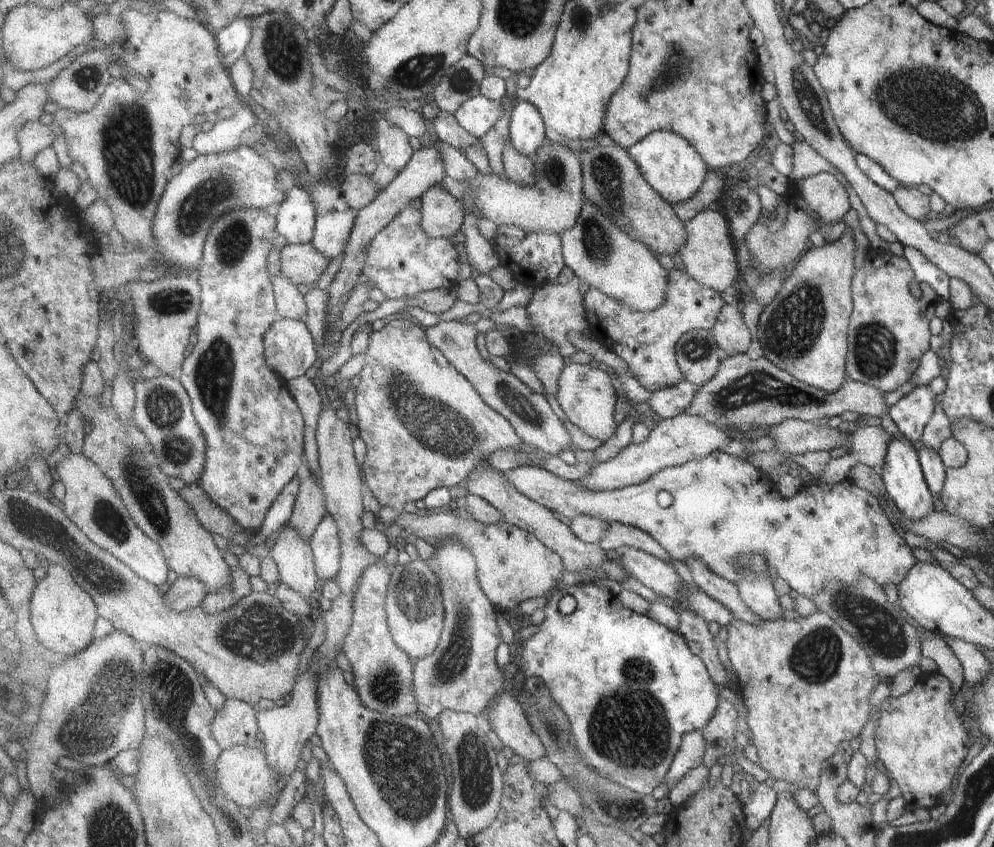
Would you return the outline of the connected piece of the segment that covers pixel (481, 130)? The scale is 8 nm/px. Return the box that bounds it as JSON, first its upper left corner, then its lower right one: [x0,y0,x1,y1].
[454,94,503,138]

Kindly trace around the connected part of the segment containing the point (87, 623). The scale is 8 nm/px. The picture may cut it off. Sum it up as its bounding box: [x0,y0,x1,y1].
[32,563,100,656]

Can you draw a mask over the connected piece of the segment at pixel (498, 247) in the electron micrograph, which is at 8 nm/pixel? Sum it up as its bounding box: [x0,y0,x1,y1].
[493,225,566,286]

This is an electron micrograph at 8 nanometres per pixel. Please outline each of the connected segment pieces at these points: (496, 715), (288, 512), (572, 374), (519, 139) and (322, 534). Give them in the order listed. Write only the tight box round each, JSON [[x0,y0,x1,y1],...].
[[490,692,548,761],[260,477,300,538],[554,363,620,442],[510,100,547,156],[312,512,342,582]]

